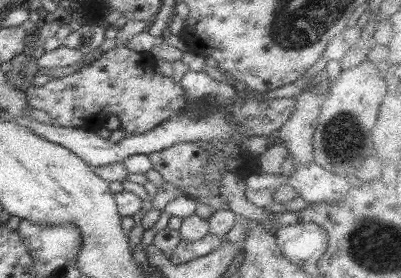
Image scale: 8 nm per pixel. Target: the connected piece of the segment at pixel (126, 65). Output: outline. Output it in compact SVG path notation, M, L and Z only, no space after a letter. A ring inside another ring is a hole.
M126 47L110 49L90 65L67 76L52 78L42 86L28 84L24 95L26 104L54 119L53 125L92 130L104 126L108 117L116 116L125 135L144 133L166 122L186 104L179 82L153 72L148 53L136 53Z

